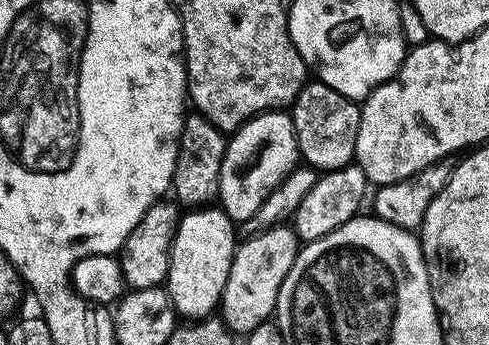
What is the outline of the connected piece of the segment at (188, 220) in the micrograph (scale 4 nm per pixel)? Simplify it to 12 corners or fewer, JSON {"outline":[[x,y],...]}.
{"outline":[[220,207],[182,216],[169,297],[182,318],[220,306],[235,223]]}

